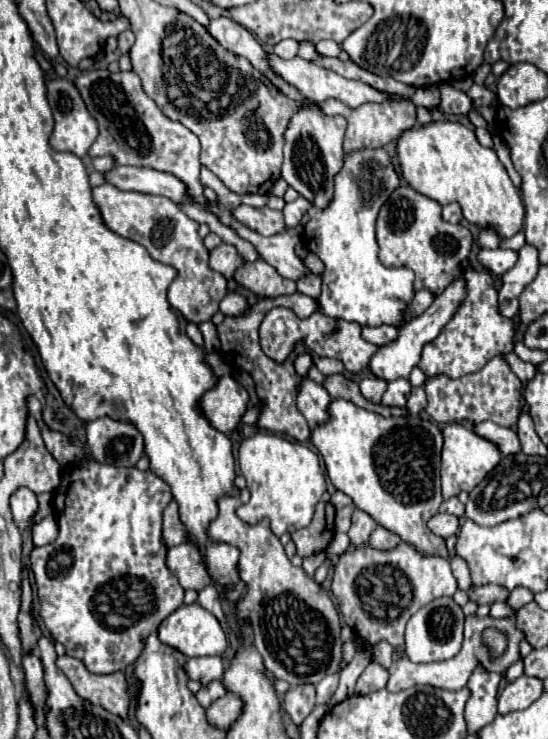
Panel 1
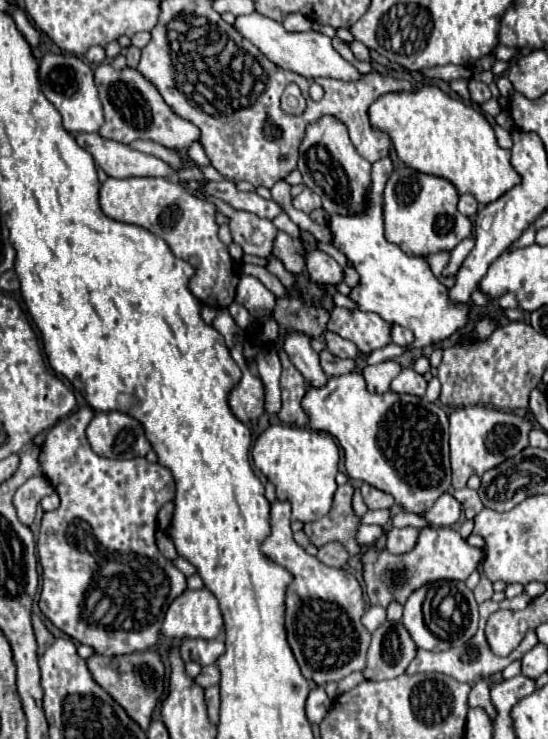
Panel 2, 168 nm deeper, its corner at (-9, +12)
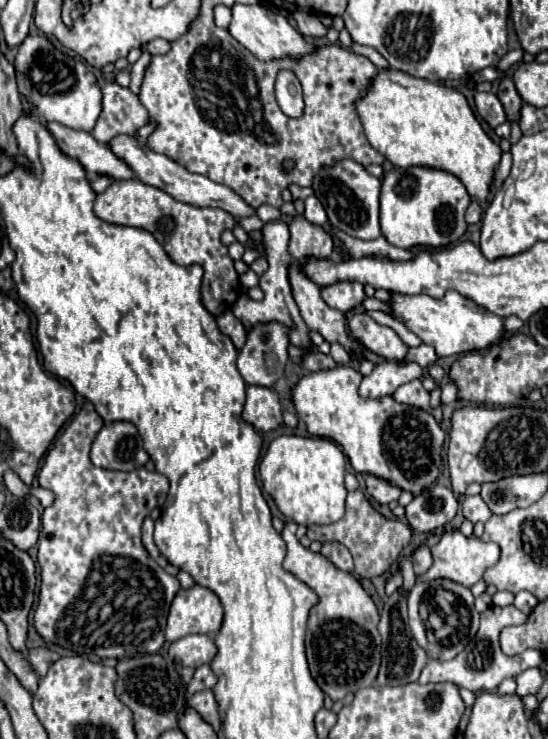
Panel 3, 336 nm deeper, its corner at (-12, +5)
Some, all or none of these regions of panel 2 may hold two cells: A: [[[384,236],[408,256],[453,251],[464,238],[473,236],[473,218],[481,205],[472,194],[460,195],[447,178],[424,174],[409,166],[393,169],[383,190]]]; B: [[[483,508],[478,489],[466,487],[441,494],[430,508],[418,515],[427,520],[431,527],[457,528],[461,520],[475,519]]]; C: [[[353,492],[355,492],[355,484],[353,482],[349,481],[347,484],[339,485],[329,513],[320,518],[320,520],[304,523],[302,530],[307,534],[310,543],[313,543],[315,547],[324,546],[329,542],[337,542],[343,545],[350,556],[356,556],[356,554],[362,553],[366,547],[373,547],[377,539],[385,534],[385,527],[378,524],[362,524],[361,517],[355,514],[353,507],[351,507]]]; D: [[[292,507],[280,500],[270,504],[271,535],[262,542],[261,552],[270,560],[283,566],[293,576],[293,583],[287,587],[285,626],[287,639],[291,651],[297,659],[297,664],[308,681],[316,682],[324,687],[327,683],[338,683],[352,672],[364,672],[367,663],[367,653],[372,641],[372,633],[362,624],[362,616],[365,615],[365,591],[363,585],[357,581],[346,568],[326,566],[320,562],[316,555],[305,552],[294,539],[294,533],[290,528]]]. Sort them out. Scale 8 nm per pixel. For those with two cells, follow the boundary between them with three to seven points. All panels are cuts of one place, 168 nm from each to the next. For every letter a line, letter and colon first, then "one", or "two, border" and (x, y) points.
A: two, border (460, 195), (457, 201), (457, 208), (471, 219)
B: two, border (451, 491), (451, 494), (460, 503), (463, 518)
C: two, border (362, 524), (354, 534), (354, 539), (362, 549)
D: one

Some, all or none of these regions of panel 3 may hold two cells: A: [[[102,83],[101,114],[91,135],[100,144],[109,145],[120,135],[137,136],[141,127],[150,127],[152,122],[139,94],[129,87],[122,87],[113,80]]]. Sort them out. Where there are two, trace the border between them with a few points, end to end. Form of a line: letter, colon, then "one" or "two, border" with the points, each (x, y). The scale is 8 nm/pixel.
A: one

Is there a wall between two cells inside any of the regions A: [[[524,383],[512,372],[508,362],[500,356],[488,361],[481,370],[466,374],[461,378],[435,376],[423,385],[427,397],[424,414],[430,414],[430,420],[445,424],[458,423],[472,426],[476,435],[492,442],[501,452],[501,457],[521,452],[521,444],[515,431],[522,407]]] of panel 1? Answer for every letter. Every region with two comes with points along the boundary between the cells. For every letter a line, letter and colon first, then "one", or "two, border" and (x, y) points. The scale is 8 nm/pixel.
A: two, border (471, 425), (489, 419), (499, 425), (514, 428)

